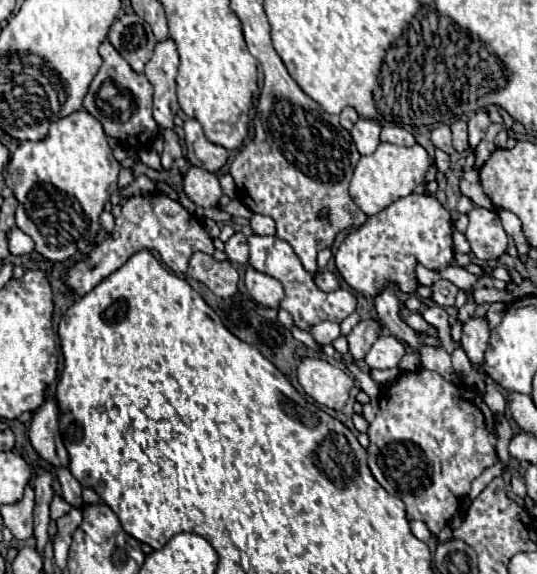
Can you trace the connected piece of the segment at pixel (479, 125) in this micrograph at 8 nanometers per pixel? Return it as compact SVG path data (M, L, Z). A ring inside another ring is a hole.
M483 109L477 111L469 119L469 143L471 143L471 147L479 145L479 141L485 137L485 131L487 131L489 125L491 125L491 121L489 121L489 117L487 117L487 113Z

